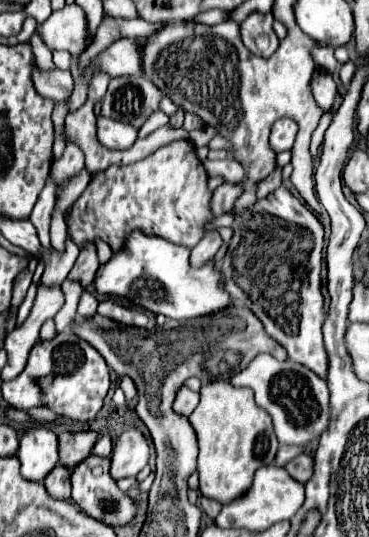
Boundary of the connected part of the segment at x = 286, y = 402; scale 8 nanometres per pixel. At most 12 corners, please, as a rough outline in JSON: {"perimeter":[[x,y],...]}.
{"perimeter":[[262,354],[230,378],[254,390],[280,444],[328,428],[328,386]]}

